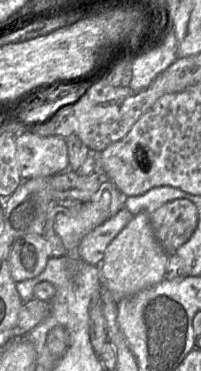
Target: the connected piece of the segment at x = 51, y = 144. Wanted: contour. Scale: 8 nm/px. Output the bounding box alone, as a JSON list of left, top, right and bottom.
[16,132,69,180]

